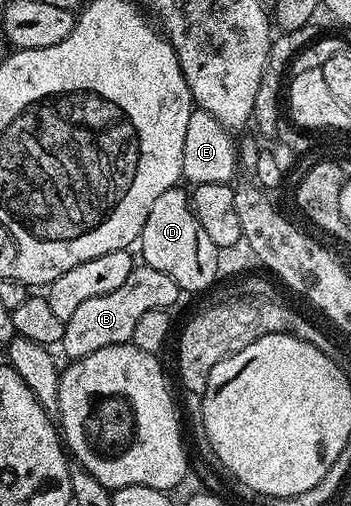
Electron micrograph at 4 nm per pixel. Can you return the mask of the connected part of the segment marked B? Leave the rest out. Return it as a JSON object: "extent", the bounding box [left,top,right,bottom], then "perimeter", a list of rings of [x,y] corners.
{"extent":[60,265,183,361],"perimeter":[[[135,265],[131,269],[131,277],[114,289],[112,293],[103,293],[103,297],[91,297],[91,301],[83,301],[75,313],[65,320],[65,332],[61,338],[60,350],[65,350],[66,360],[72,361],[87,357],[87,353],[95,353],[95,349],[107,349],[107,345],[119,345],[132,340],[135,325],[143,313],[151,309],[173,309],[177,298],[183,292],[167,273],[159,273],[159,269],[151,269],[144,265]]]}

